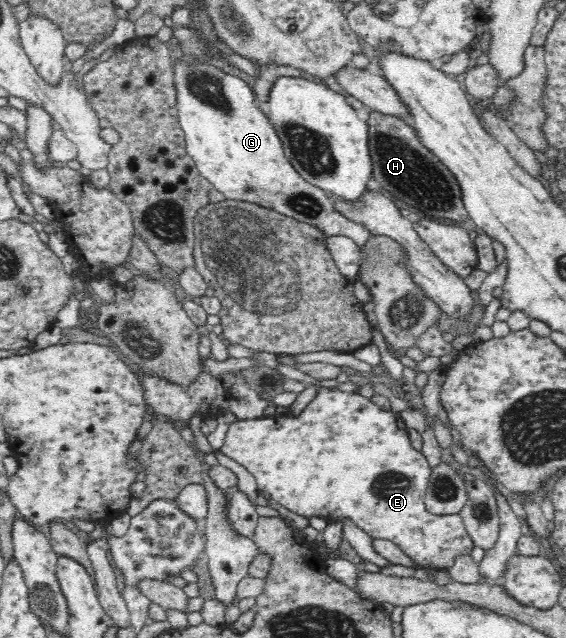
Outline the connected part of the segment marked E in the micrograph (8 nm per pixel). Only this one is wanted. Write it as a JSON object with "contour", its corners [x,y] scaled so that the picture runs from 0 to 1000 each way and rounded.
{"contour":[[[569,605],[565,611],[560,611],[557,624],[527,652],[486,647],[484,650],[473,654],[463,652],[454,657],[417,657],[405,666],[396,696],[389,705],[399,716],[405,716],[431,732],[451,749],[458,768],[477,774],[479,781],[502,793],[502,796],[509,796],[509,799],[523,803],[523,806],[530,806],[530,809],[537,809],[542,813],[549,809],[564,809],[574,812],[578,817],[588,817],[590,813],[615,810],[633,823],[633,828],[648,834],[657,845],[691,846],[696,853],[701,853],[703,859],[730,881],[730,887],[737,887],[737,892],[744,895],[746,900],[756,893],[756,890],[767,890],[767,893],[793,893],[793,890],[802,887],[802,881],[806,881],[809,871],[827,871],[830,865],[837,862],[837,848],[830,835],[823,831],[823,823],[813,806],[769,807],[756,803],[751,792],[751,768],[761,745],[760,727],[747,715],[747,710],[728,699],[717,671],[716,661],[703,647],[693,643],[678,643],[661,633],[654,625],[625,616],[625,613],[608,614],[608,611],[597,611],[595,607],[580,608]]]}

